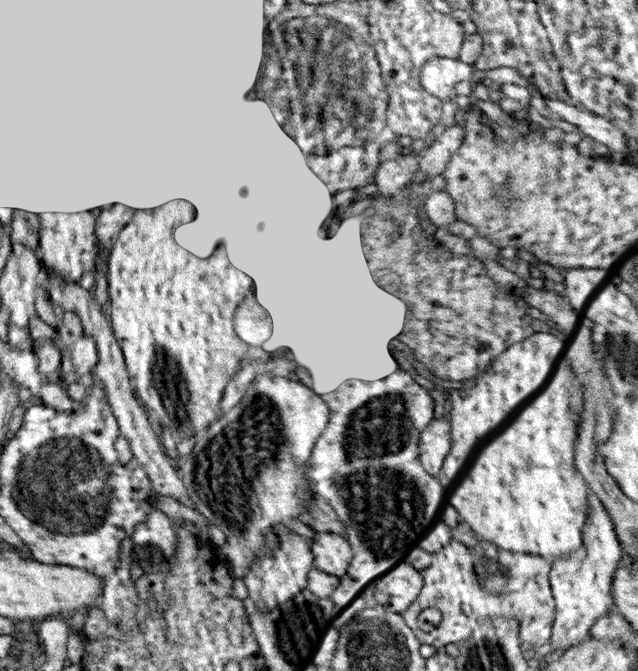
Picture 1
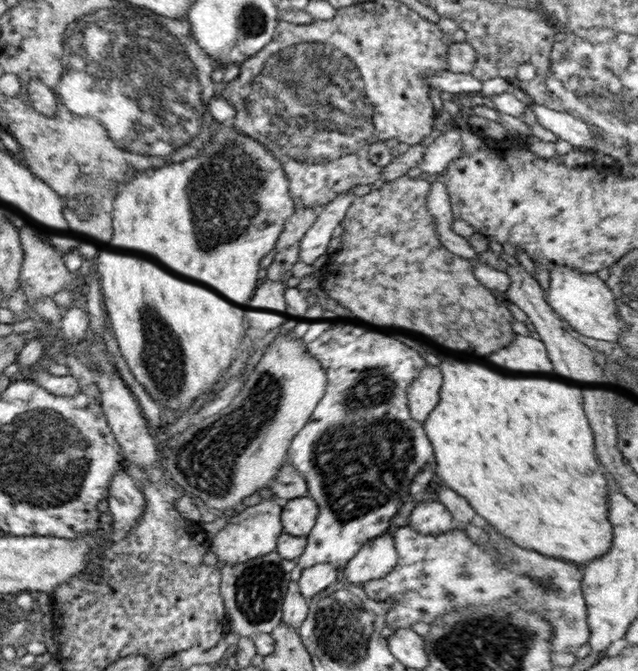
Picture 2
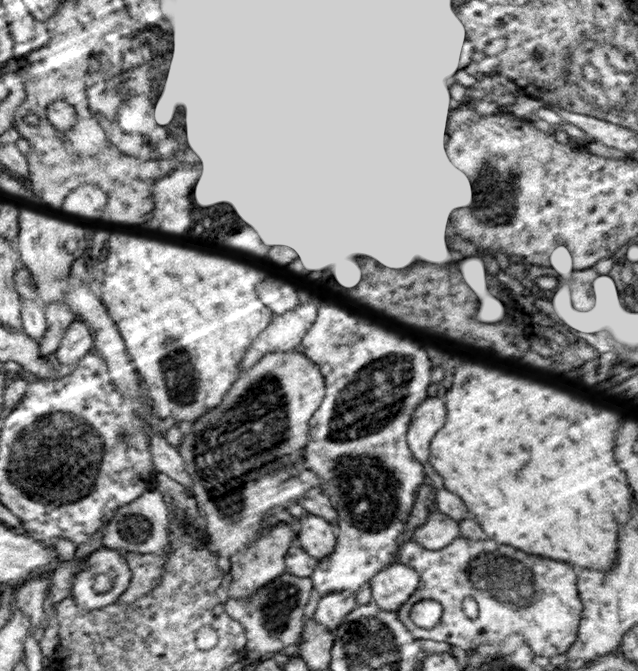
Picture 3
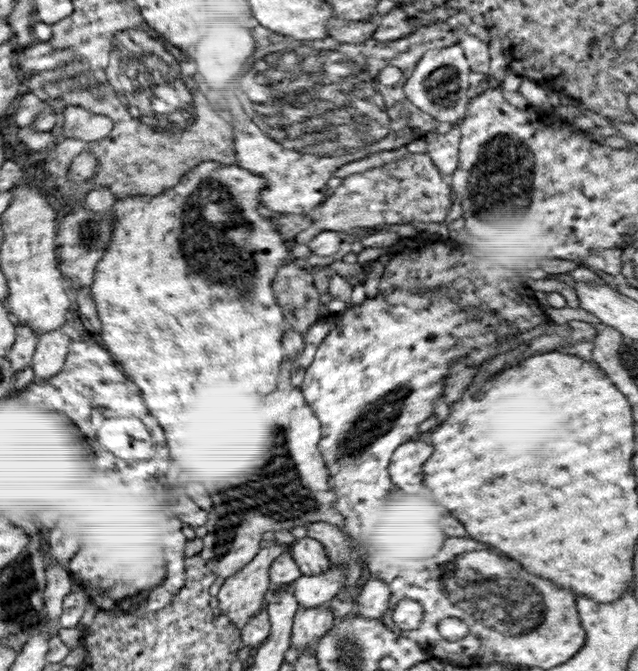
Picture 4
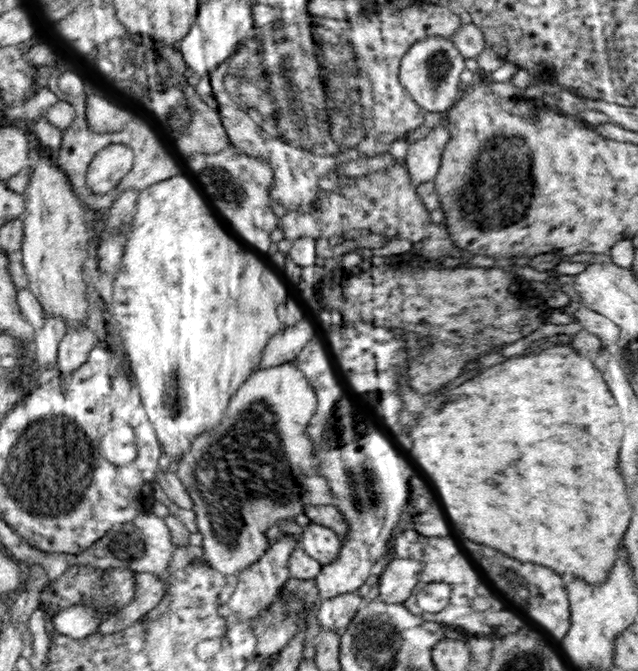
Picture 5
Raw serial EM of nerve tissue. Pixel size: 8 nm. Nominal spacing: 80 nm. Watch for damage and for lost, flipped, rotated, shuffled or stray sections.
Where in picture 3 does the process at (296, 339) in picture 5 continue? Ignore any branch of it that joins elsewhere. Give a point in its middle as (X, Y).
(286, 331)

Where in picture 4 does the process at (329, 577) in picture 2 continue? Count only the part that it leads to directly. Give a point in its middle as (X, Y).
(310, 623)

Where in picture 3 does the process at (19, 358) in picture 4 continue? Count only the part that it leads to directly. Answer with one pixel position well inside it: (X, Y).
(59, 317)

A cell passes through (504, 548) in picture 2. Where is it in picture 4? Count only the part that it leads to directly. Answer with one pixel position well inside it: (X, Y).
(516, 619)

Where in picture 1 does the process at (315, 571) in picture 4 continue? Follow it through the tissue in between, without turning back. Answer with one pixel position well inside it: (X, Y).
(331, 552)

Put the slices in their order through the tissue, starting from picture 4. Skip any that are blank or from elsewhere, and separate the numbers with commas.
4, 5, 3, 1, 2

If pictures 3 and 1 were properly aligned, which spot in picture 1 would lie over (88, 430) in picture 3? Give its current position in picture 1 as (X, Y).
(95, 458)

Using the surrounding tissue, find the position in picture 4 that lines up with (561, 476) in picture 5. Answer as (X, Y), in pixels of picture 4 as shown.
(573, 476)

